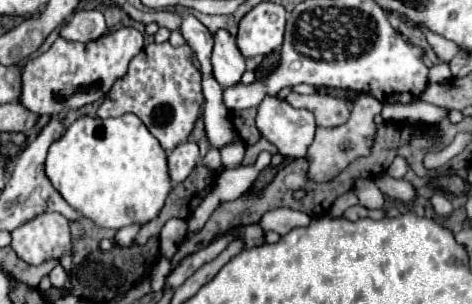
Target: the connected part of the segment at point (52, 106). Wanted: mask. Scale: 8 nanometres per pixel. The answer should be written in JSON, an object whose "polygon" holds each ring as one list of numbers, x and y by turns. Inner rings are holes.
{"polygon":[[118,28,86,44,58,38,48,52,28,60,24,66,20,104,36,114,60,114,100,100,108,94,110,86,126,74,130,60,142,46,144,38,136,28]]}

